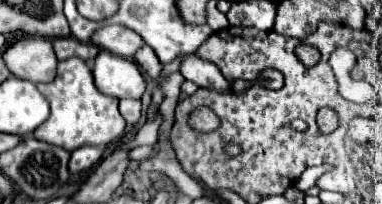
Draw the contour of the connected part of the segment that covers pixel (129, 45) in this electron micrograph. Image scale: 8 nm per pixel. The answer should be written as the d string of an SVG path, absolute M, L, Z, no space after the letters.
M105 25L91 35L91 43L121 57L133 57L143 45L143 39L123 25Z

